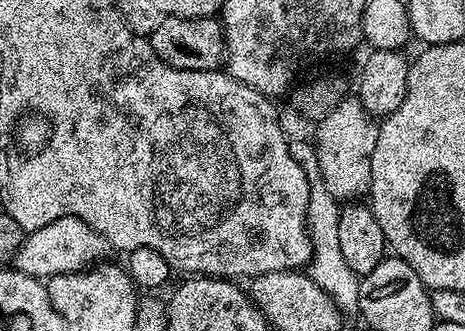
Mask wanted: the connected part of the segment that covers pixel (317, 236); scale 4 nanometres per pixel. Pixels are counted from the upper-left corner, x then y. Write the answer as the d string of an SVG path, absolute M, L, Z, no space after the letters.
M293 139L289 145L291 157L296 163L305 168L307 185L309 186L309 200L307 201L306 227L309 229L309 240L313 243L313 258L307 264L307 274L335 301L335 305L342 313L357 311L359 305L359 285L361 279L347 265L343 252L339 250L339 213L342 204L335 197L331 197L331 189L327 189L327 181L323 181L323 173L319 171L317 149L312 142L305 139Z

